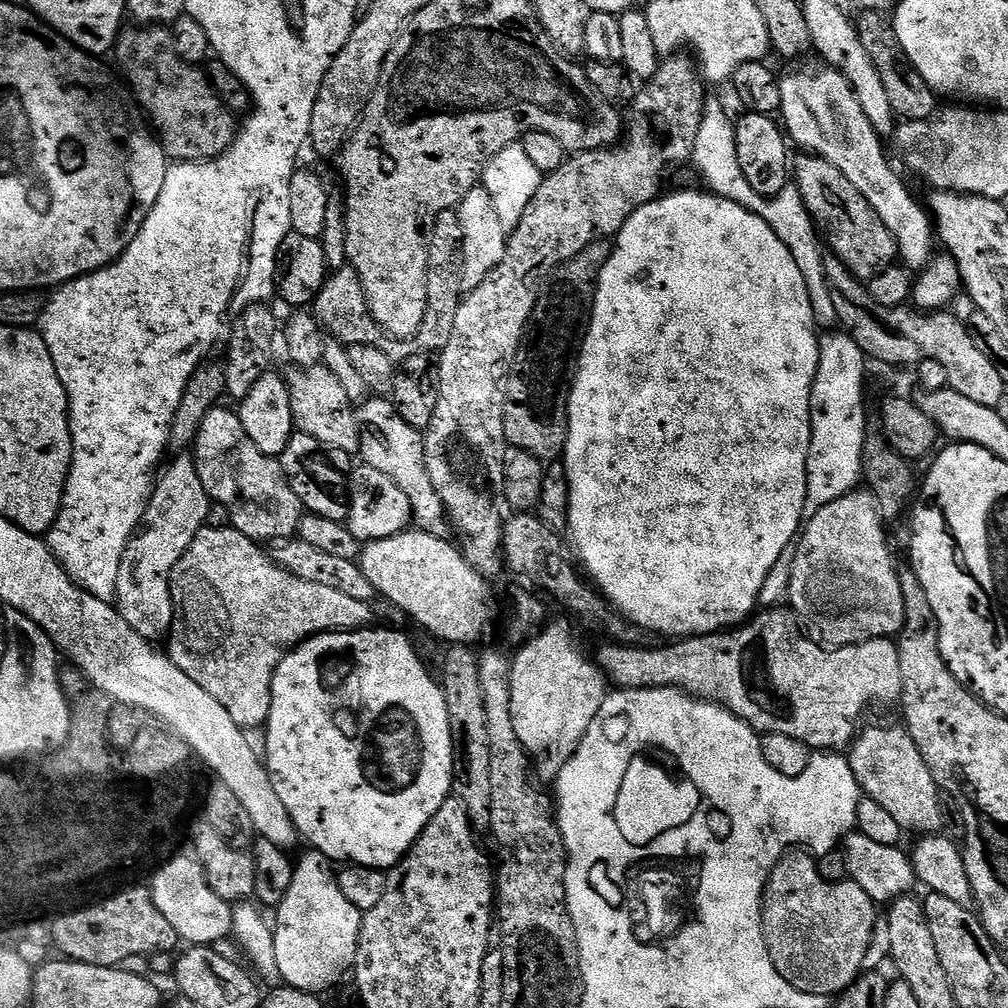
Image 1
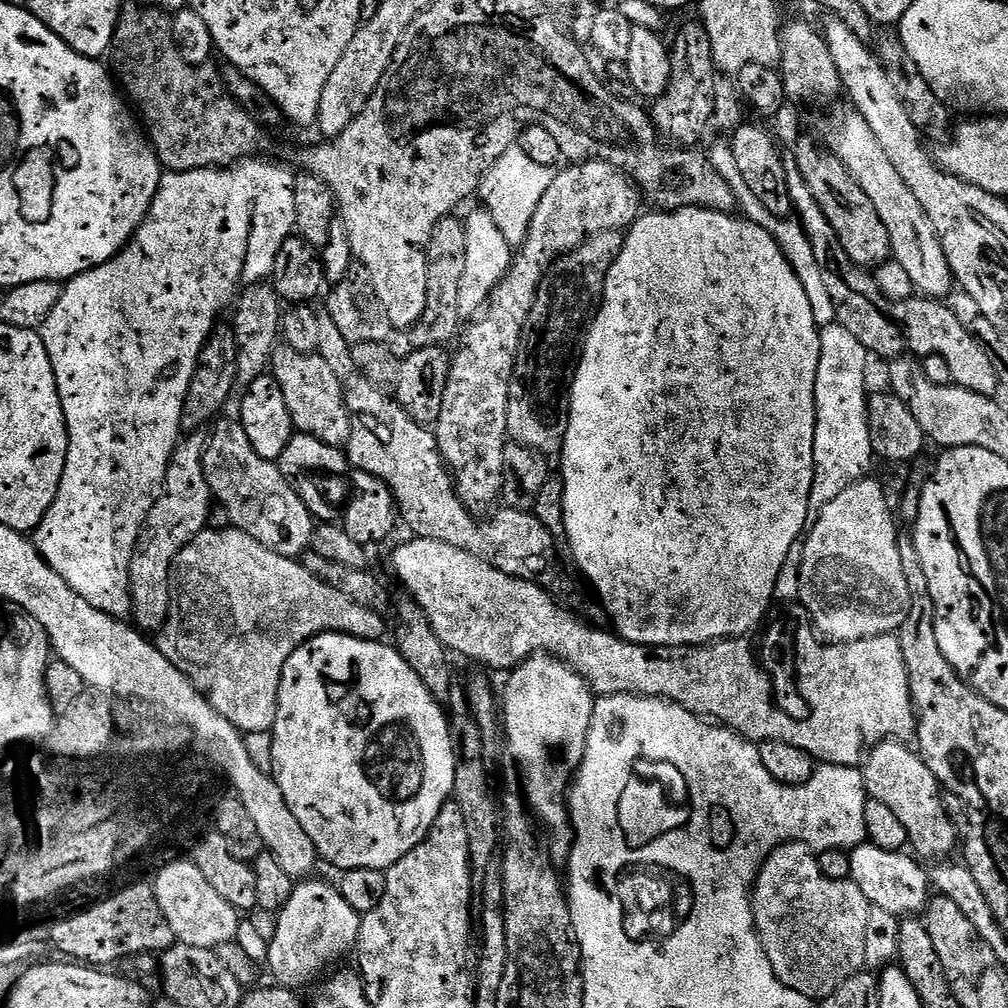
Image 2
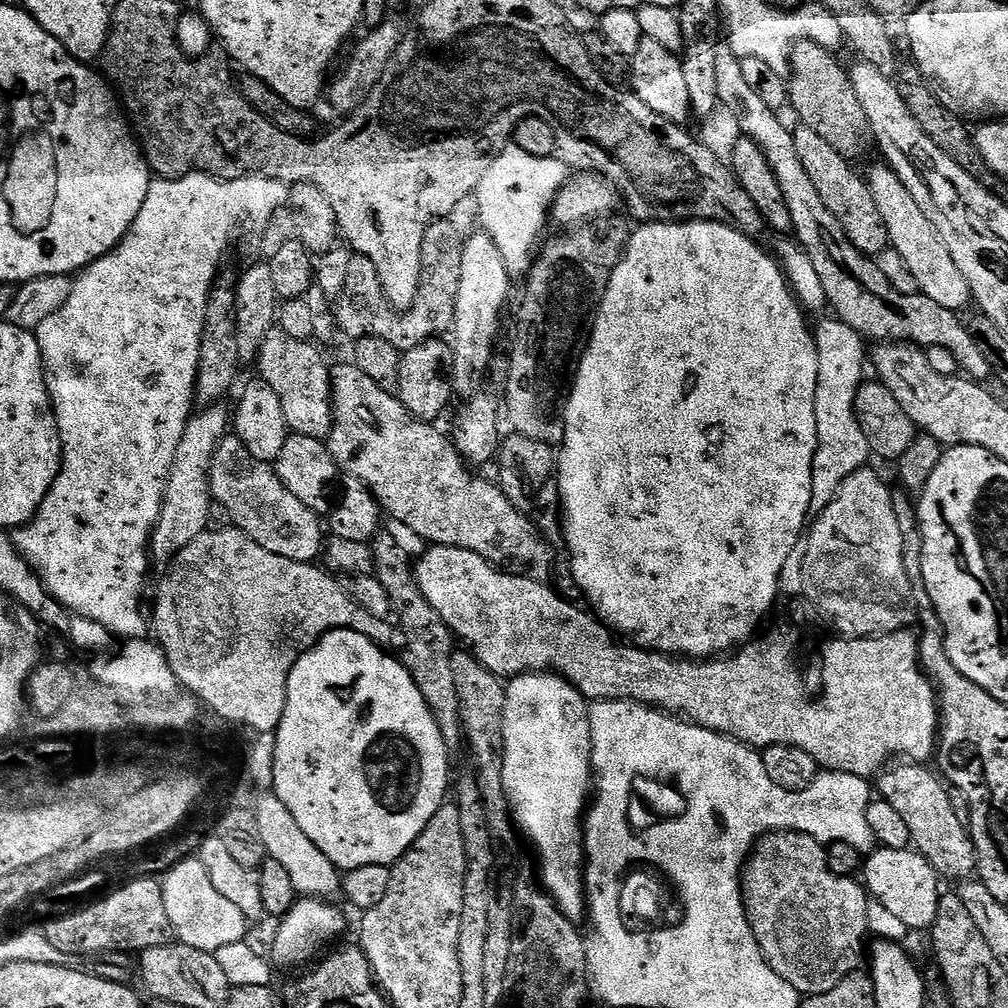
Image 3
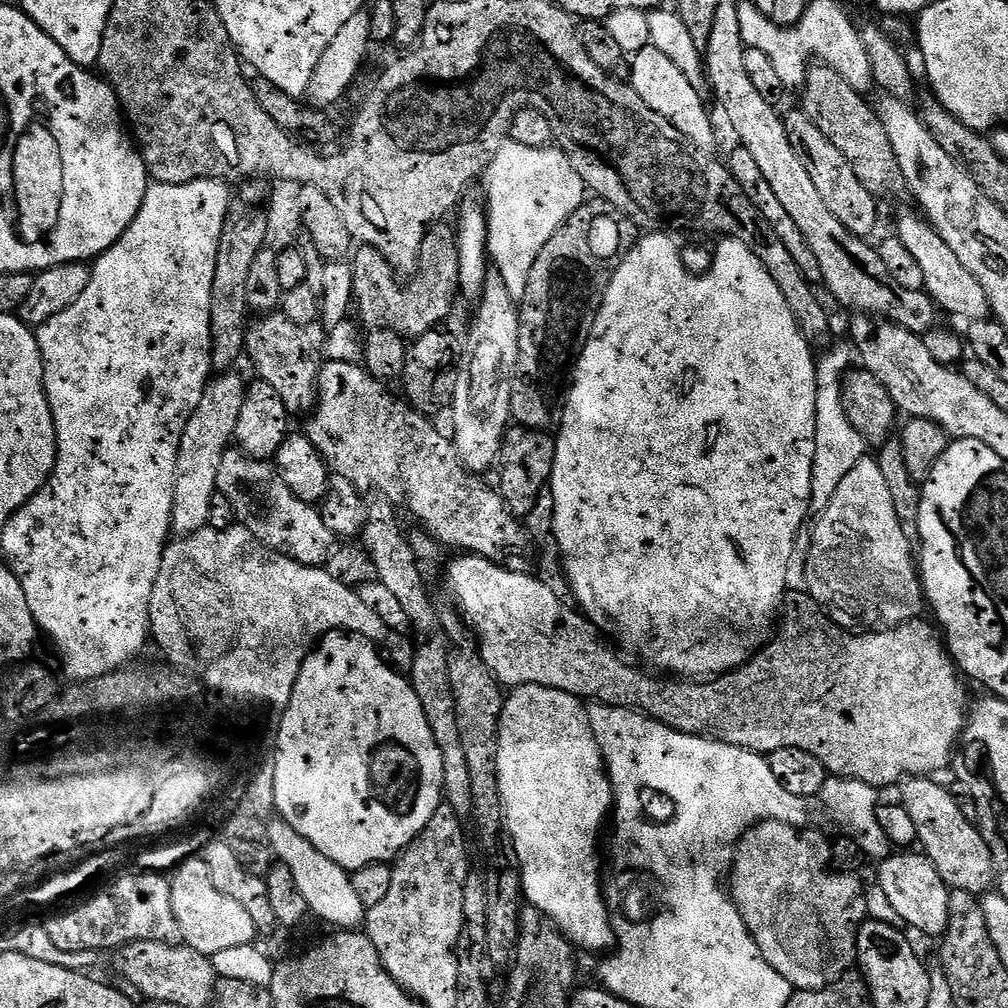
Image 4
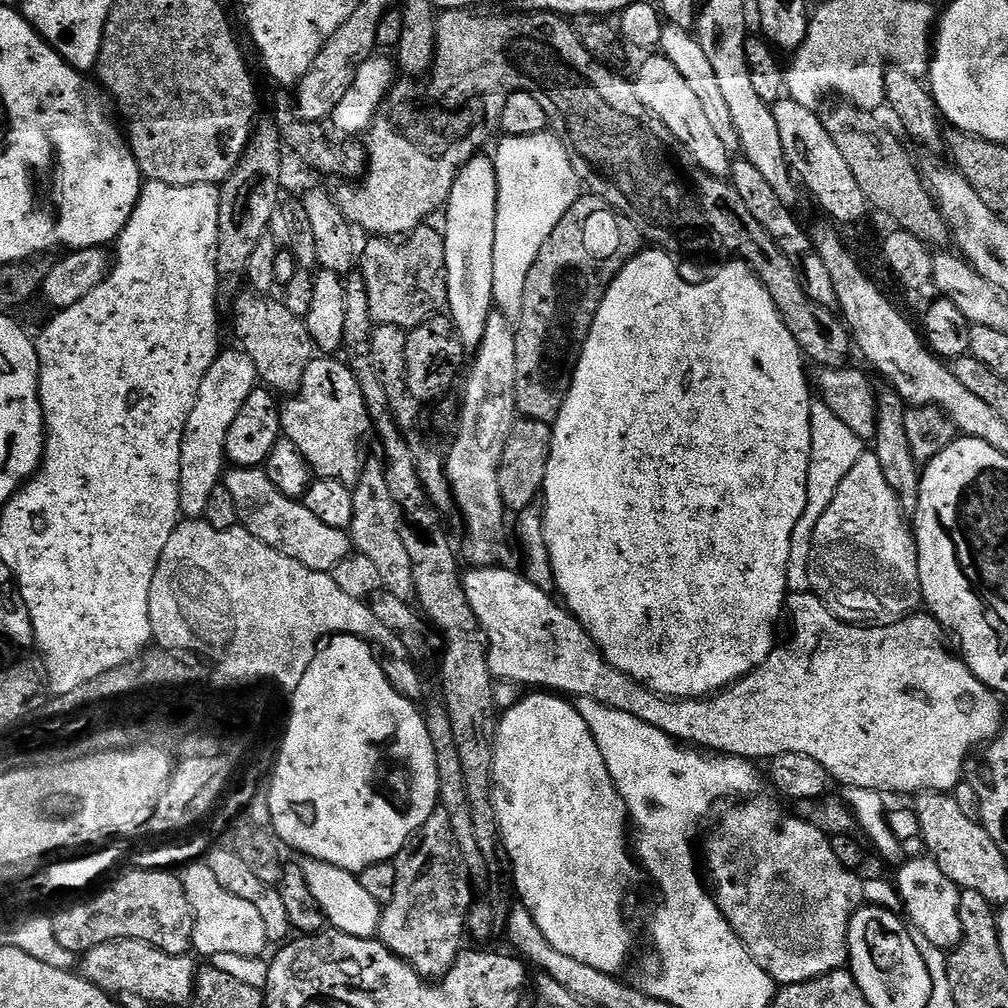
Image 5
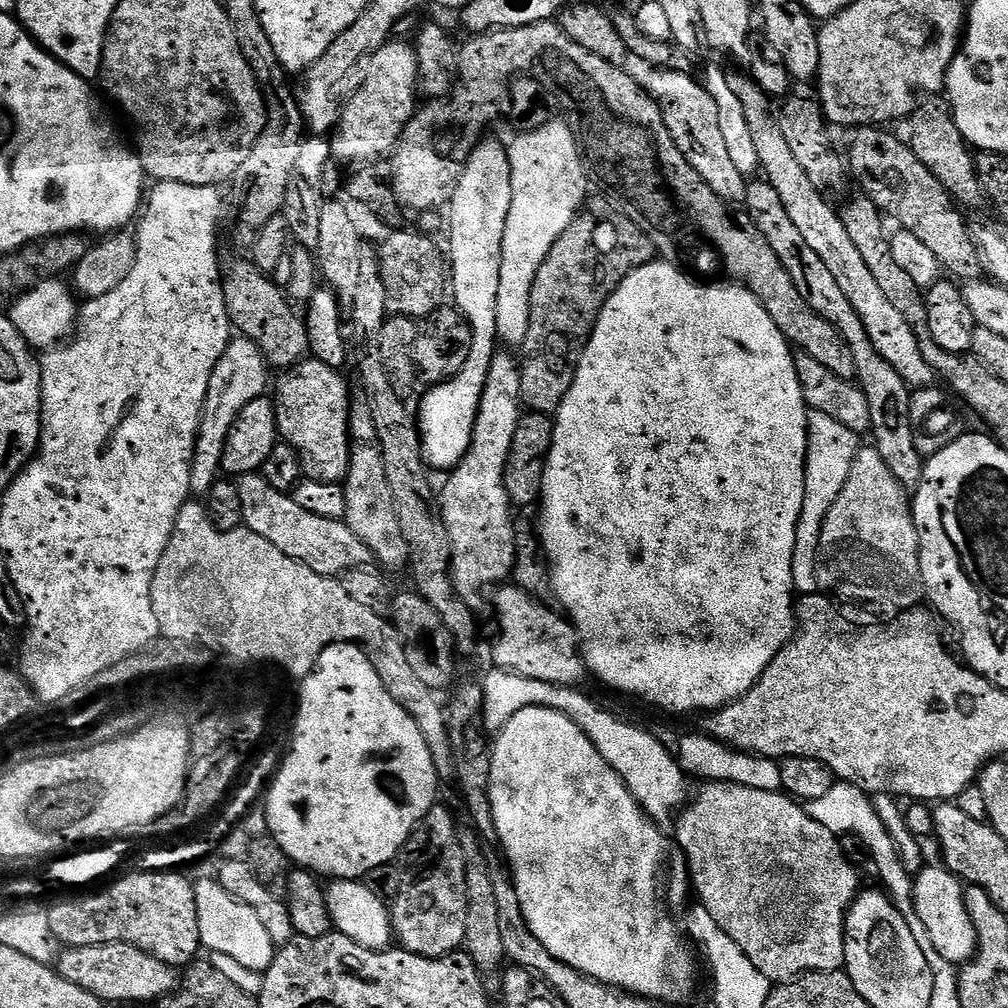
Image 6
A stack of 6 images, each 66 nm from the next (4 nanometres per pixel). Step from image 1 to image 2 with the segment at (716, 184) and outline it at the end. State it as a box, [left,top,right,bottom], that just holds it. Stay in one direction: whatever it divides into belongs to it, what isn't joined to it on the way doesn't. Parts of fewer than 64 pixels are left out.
[711,143,836,326]

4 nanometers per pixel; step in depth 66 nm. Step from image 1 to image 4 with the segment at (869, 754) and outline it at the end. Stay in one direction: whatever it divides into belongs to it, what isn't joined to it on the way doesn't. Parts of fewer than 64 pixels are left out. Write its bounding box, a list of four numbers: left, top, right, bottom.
[899,778,996,894]

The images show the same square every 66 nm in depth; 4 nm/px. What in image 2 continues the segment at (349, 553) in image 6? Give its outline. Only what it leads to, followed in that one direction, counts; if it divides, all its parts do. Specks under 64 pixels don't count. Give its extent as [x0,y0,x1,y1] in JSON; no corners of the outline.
[204,418,314,558]

